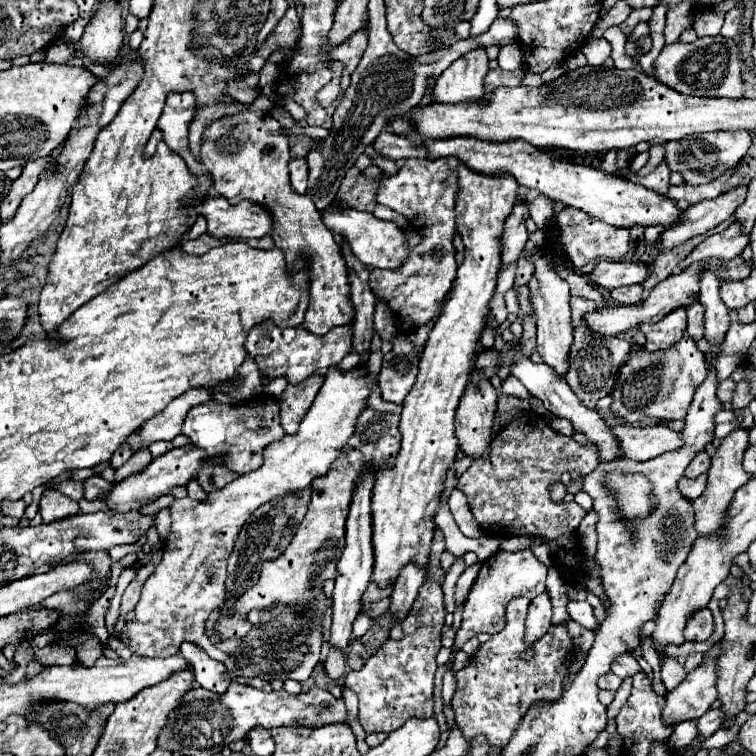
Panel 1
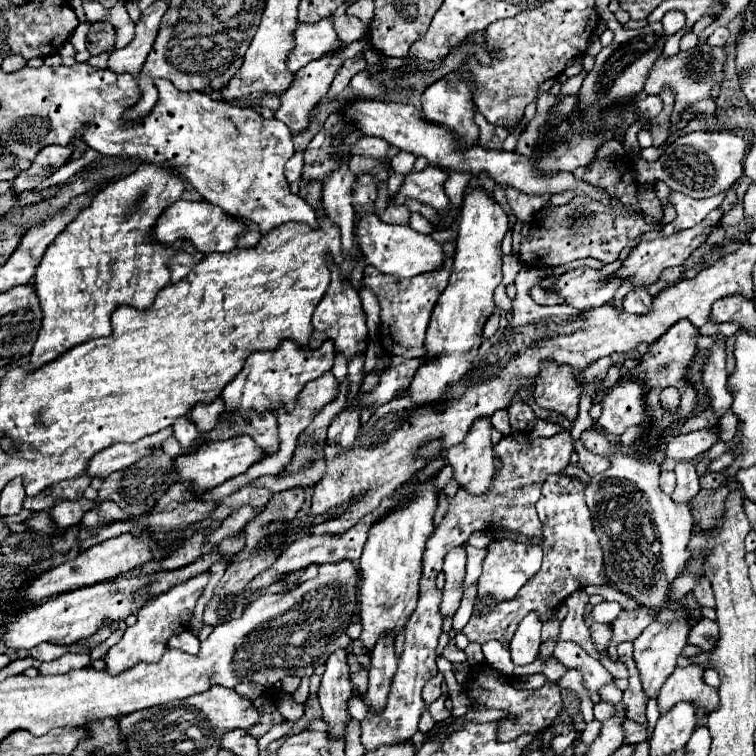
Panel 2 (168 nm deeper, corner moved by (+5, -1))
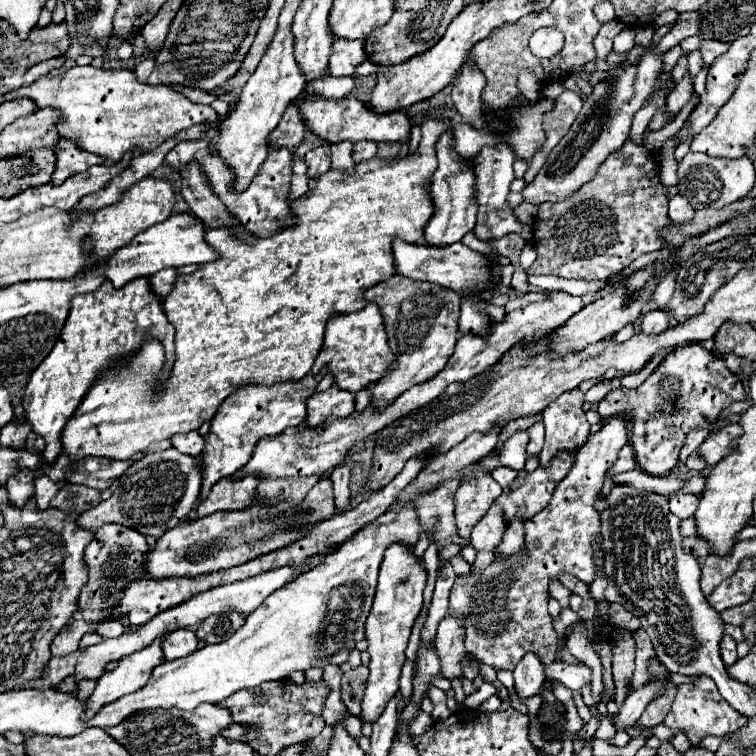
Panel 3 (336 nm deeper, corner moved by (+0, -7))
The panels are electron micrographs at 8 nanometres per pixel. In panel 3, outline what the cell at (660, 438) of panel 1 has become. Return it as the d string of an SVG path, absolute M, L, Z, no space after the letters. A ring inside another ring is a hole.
M726 424L718 432L710 434L700 444L700 448L696 452L706 460L706 464L714 466L714 464L718 464L718 460L722 460L730 452L730 444L738 436L740 436L740 426L738 424Z

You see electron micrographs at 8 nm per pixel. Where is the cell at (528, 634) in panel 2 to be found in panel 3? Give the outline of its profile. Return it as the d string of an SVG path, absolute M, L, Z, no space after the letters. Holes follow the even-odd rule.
M528 652L522 656L518 666L514 668L514 688L520 698L528 698L538 694L540 686L546 682L544 676L544 664L540 658L536 658L534 652Z

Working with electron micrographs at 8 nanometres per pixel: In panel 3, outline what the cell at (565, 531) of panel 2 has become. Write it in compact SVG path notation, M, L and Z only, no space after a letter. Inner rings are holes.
M624 416L606 418L604 426L588 436L588 444L578 450L568 476L560 480L548 506L524 522L526 554L490 564L482 574L456 578L450 592L450 608L466 618L466 650L492 668L514 670L526 652L536 652L544 664L556 660L558 634L548 622L550 582L560 574L570 574L584 584L592 584L604 570L596 566L596 542L600 538L600 514L594 508L604 476L616 462L622 446L628 444L630 420Z

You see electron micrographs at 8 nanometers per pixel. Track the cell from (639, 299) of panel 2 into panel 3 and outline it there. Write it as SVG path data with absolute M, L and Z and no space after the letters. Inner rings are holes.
M648 310L642 314L642 332L646 334L658 334L668 328L668 318L662 310Z

